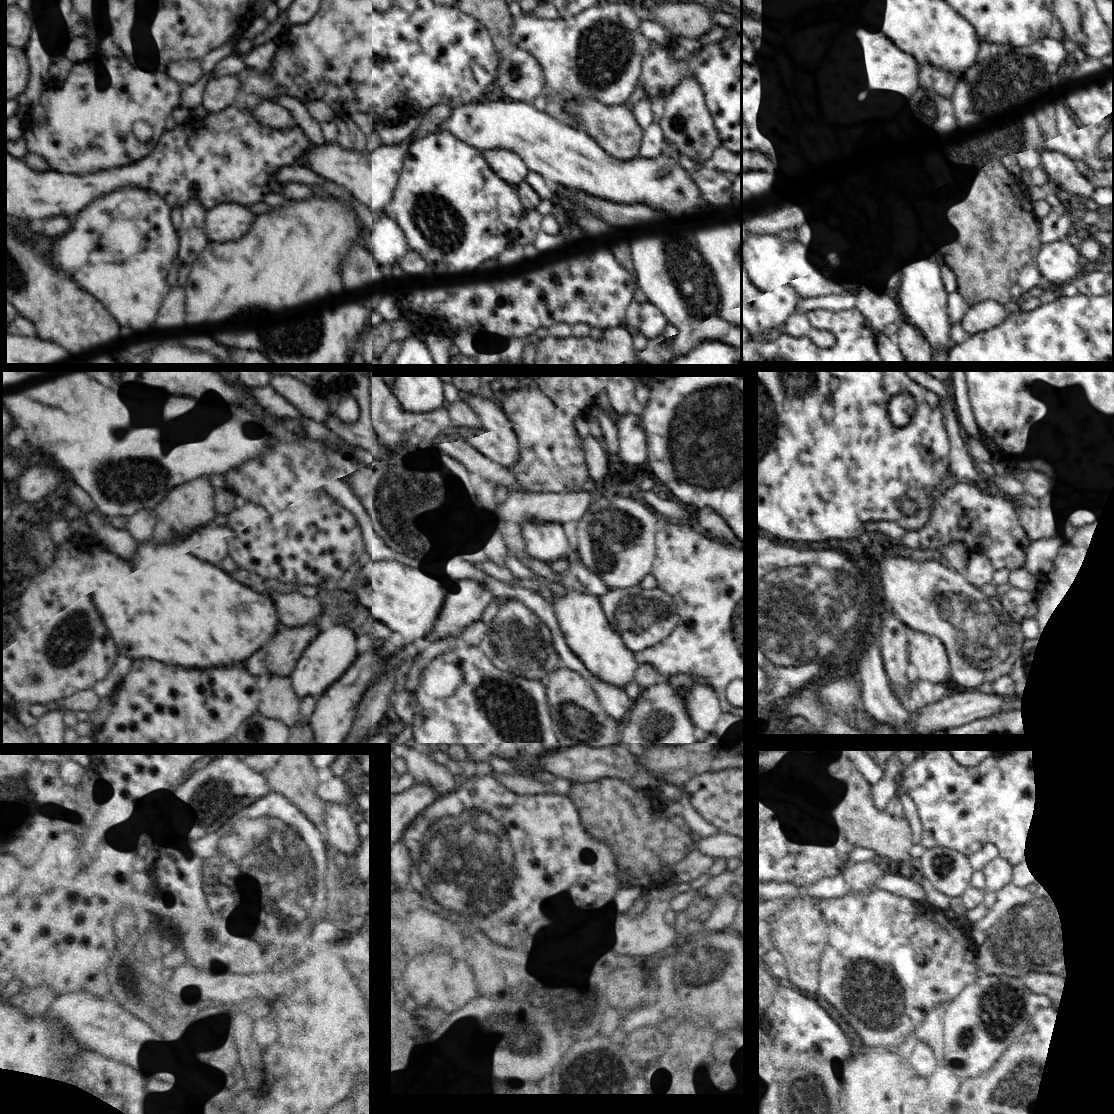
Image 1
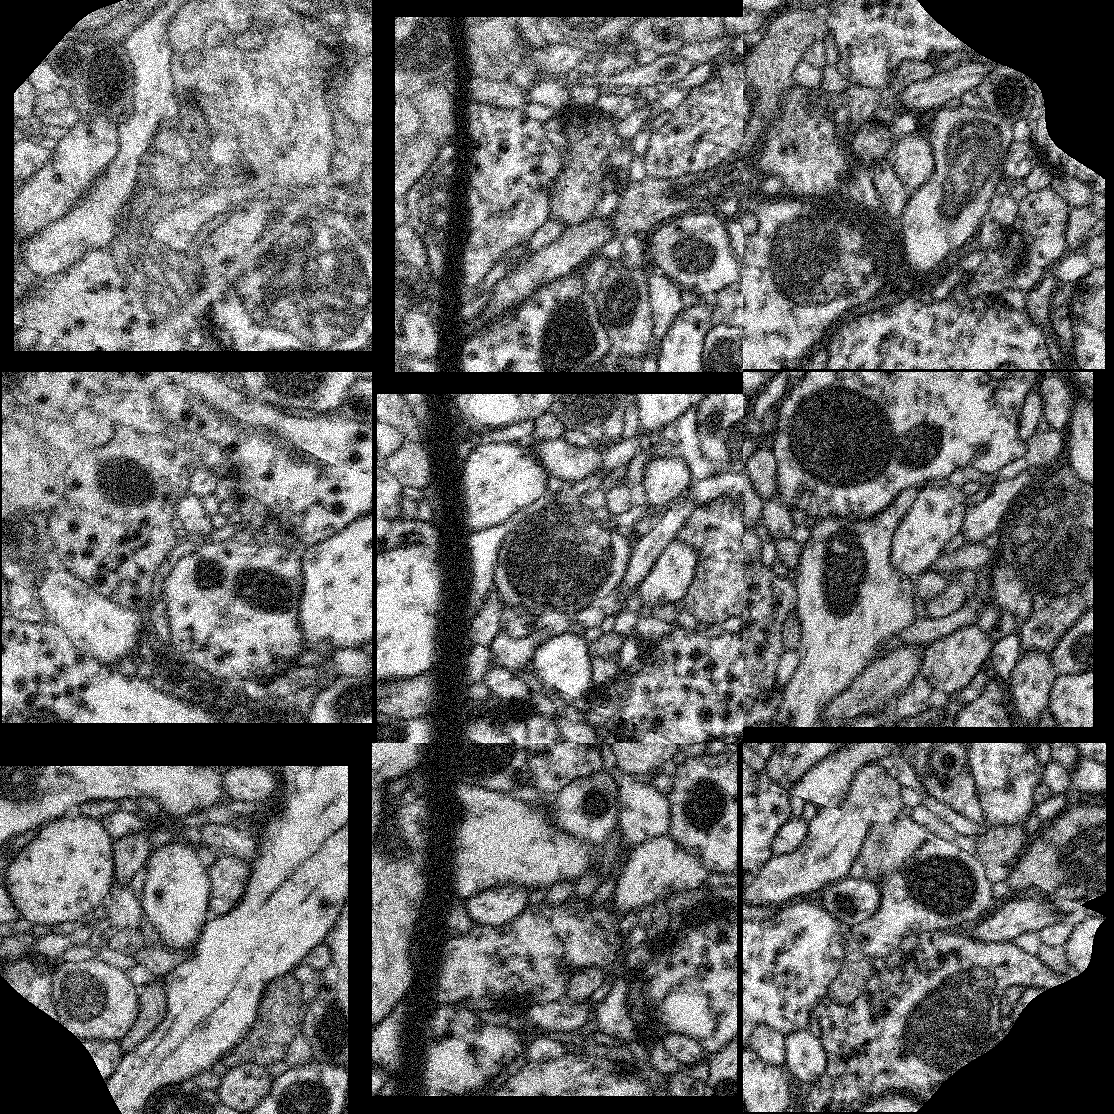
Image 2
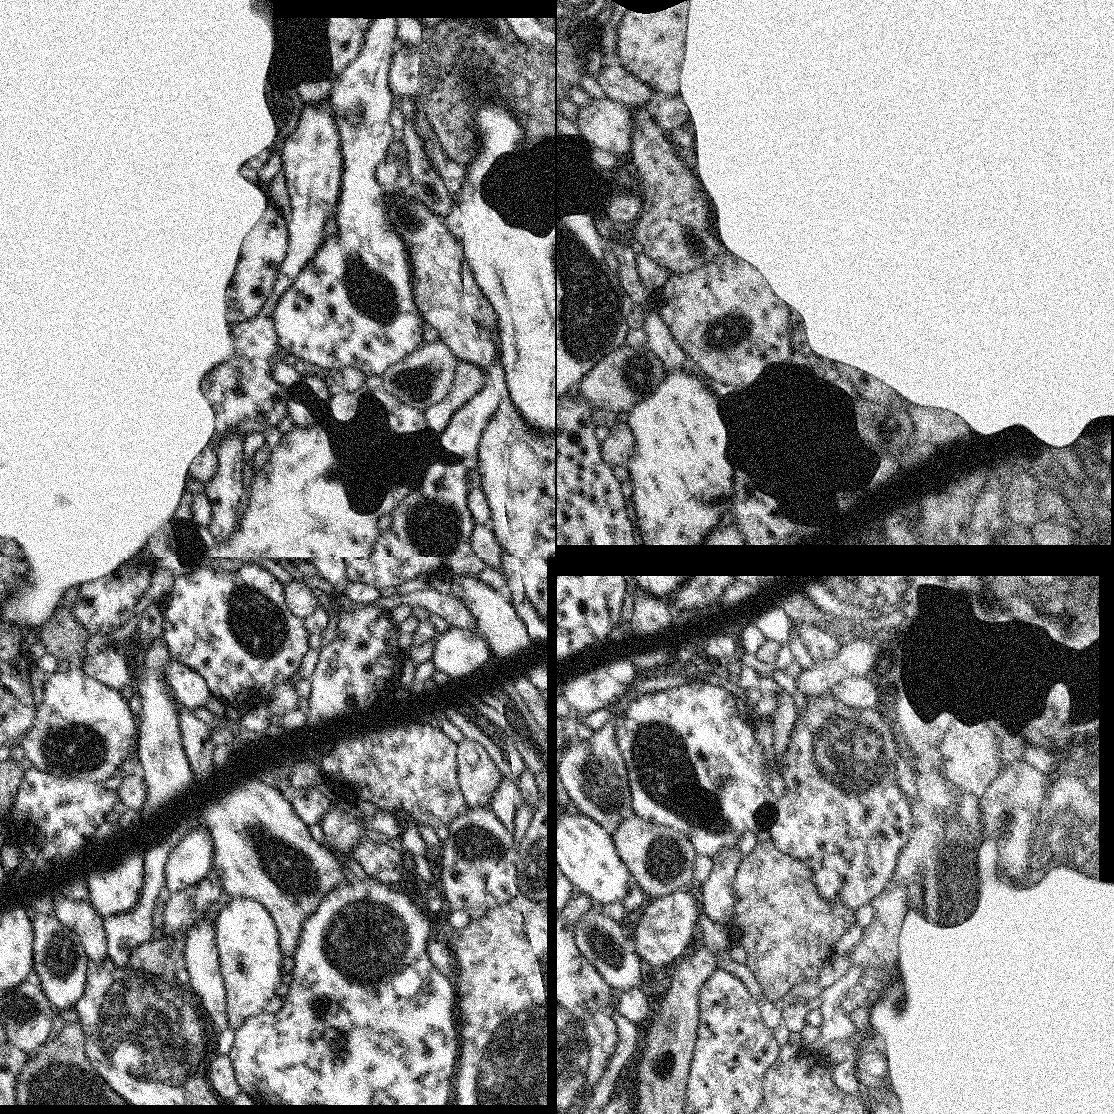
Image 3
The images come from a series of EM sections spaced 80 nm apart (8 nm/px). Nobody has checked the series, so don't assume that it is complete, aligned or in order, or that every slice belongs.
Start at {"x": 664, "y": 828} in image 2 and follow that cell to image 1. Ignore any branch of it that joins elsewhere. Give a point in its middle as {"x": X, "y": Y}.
{"x": 387, "y": 242}

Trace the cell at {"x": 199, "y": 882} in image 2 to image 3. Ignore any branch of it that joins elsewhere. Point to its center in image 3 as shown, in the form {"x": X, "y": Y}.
{"x": 607, "y": 125}

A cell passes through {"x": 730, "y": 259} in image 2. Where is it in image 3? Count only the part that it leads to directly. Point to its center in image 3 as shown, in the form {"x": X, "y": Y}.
{"x": 663, "y": 934}

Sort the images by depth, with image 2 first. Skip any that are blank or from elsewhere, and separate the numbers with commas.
2, 1, 3

